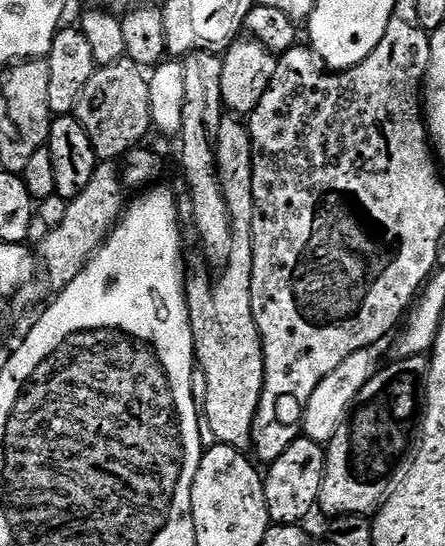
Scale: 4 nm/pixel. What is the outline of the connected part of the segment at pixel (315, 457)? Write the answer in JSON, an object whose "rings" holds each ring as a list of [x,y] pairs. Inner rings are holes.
{"rings":[[[298,436],[277,460],[268,465],[264,475],[264,496],[270,521],[277,526],[302,523],[318,503],[323,489],[326,451],[315,441]]]}

